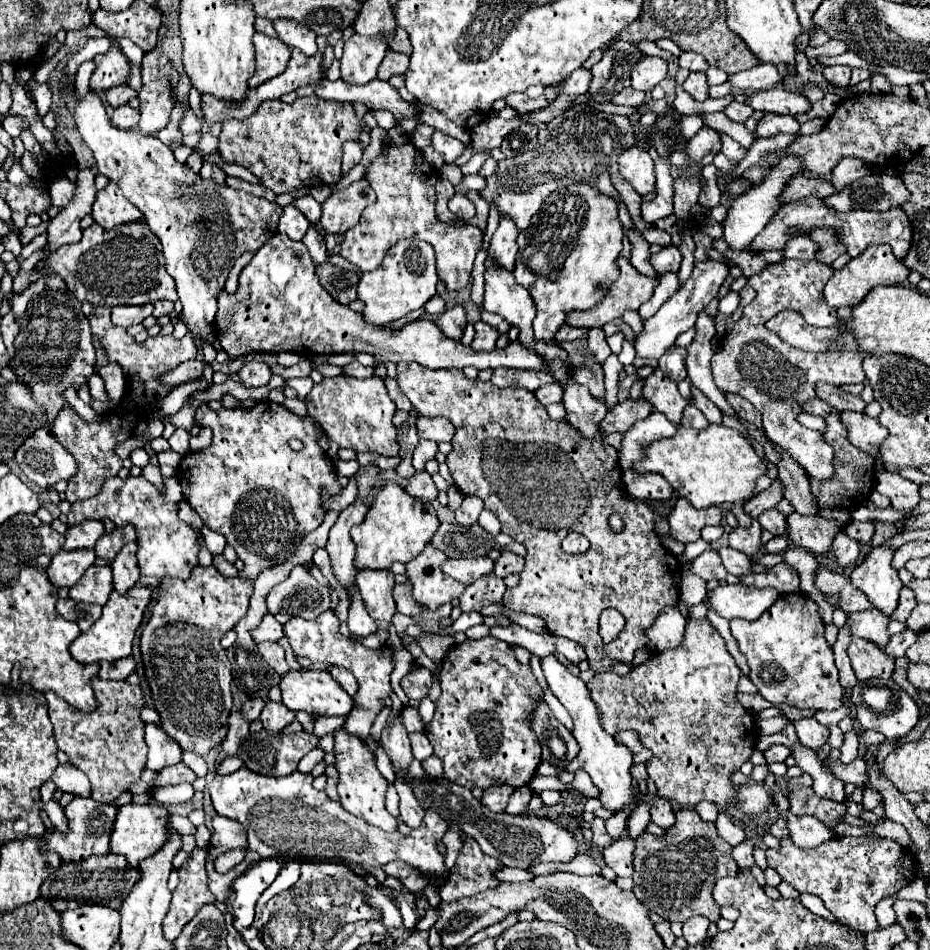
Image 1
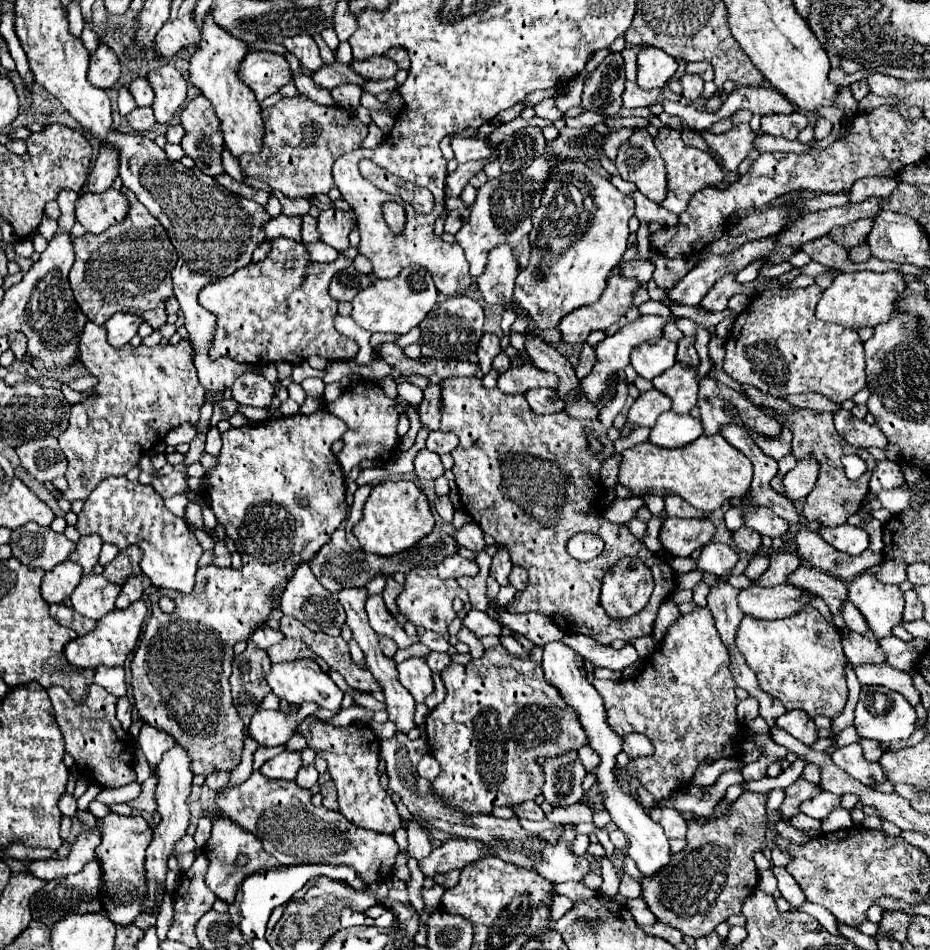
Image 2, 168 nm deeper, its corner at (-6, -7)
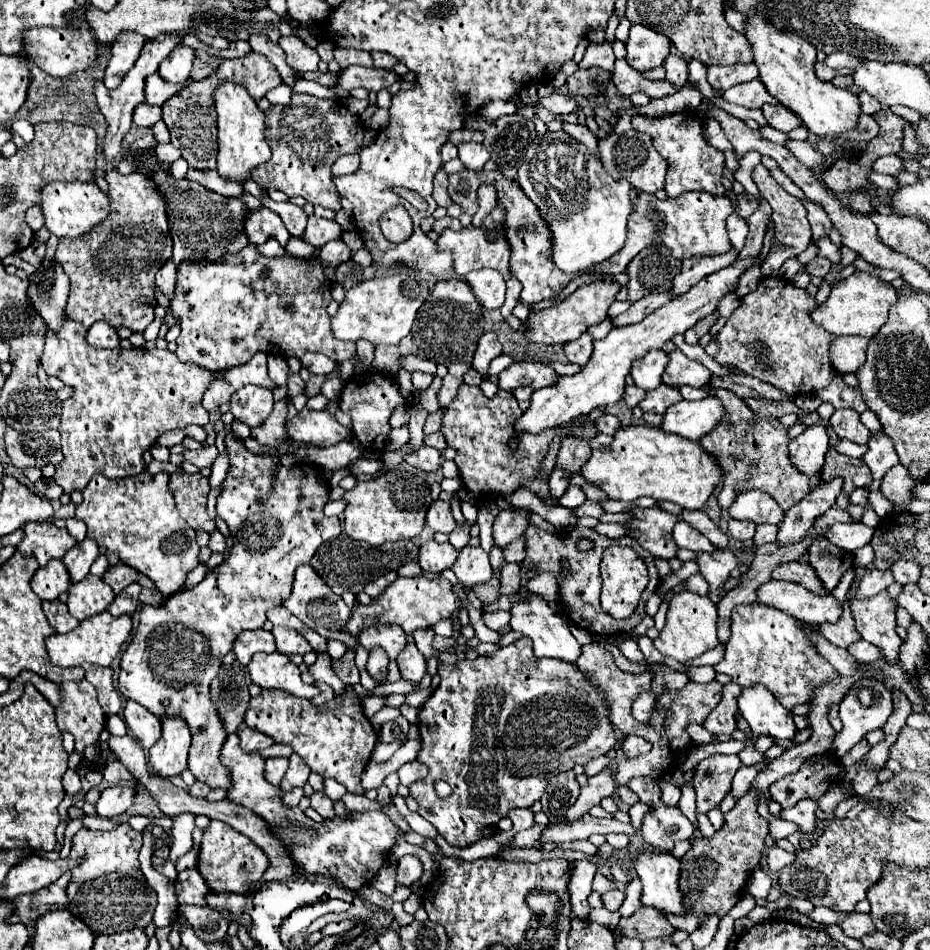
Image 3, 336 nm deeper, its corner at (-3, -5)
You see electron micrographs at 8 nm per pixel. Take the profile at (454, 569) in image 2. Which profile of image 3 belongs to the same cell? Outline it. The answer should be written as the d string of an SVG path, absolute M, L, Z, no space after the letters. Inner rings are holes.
M428 540L418 548L418 564L430 576L436 576L446 568L452 568L452 564L456 562L456 556L458 556L458 550L450 542L438 544L434 540Z

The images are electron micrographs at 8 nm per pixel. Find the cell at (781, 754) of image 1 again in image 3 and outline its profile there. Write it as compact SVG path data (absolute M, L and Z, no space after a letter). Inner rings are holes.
M742 766L738 772L736 772L736 778L734 778L734 784L732 784L732 796L734 800L740 800L742 796L746 796L752 788L752 782L754 778L758 776L756 768L752 766Z

